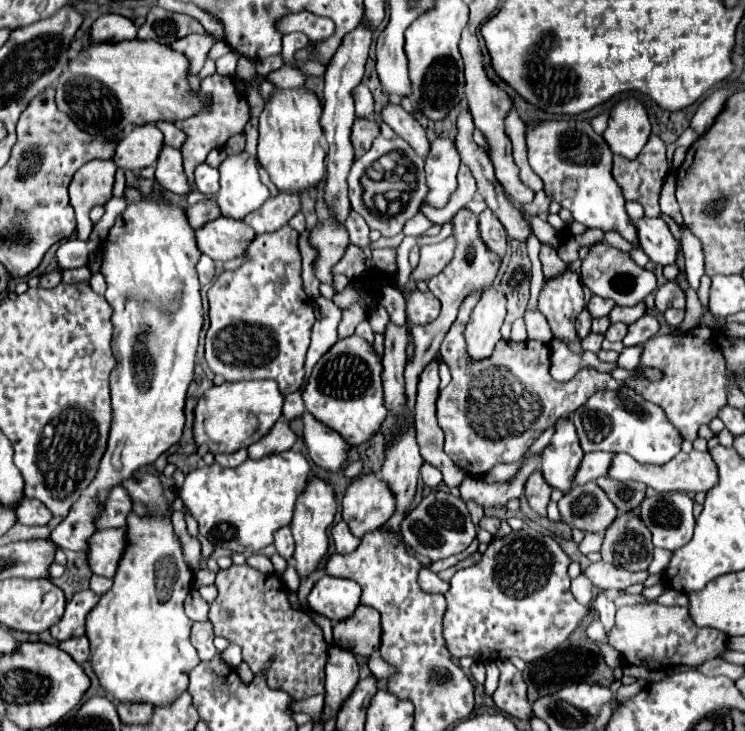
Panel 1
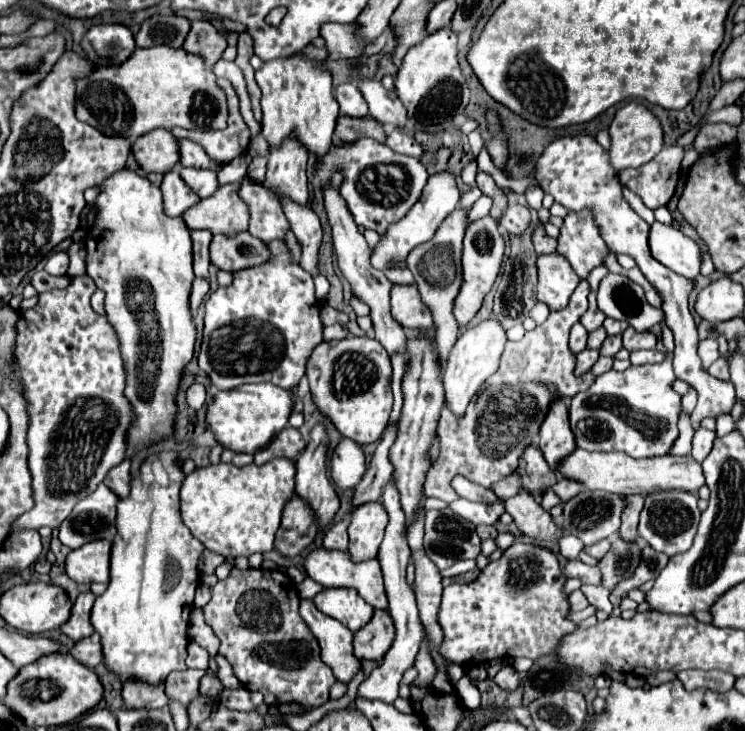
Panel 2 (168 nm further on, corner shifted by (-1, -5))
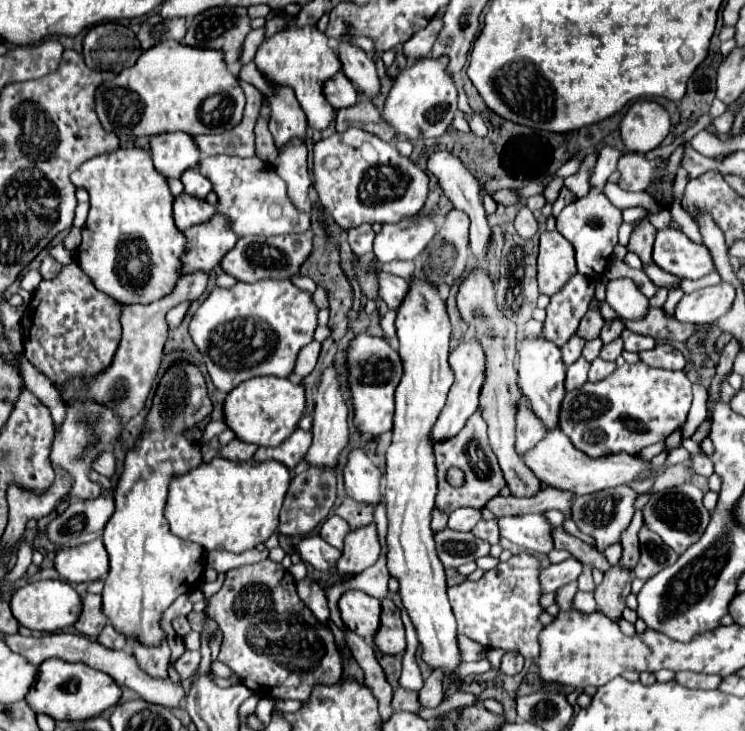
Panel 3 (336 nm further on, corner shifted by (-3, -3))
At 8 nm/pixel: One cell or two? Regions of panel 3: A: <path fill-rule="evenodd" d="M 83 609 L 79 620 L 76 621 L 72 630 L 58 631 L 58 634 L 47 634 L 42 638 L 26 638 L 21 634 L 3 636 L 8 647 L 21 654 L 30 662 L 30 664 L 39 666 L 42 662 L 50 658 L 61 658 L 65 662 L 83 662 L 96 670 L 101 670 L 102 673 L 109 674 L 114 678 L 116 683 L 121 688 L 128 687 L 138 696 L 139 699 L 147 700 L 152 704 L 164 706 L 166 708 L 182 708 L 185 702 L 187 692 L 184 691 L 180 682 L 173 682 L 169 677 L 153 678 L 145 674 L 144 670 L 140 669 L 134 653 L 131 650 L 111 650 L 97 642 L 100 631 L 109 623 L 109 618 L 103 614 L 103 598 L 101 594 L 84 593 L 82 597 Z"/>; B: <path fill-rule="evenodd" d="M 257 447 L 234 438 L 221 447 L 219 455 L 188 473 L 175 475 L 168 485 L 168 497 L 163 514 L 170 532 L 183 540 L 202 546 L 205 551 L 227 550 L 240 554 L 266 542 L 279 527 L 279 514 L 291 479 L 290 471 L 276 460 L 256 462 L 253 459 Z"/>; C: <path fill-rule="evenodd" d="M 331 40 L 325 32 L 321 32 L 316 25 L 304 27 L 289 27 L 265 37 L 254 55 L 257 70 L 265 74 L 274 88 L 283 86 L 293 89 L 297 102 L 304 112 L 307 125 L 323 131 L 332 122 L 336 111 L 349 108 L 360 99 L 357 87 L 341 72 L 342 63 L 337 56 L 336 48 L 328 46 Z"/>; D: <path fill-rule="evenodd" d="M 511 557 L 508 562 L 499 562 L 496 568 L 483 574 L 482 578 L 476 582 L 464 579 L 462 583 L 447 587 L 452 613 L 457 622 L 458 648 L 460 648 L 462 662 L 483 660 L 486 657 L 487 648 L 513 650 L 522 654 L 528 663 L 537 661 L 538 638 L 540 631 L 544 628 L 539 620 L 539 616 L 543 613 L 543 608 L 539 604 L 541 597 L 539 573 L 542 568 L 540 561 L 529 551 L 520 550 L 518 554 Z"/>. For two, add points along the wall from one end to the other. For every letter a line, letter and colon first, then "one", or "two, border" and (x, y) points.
A: two, border (72, 630), (76, 630), (96, 640)
B: two, border (219, 455), (232, 460), (253, 459)
C: two, border (340, 71), (333, 73), (322, 84), (323, 96), (335, 111)
D: two, border (459, 635), (467, 635), (486, 648)

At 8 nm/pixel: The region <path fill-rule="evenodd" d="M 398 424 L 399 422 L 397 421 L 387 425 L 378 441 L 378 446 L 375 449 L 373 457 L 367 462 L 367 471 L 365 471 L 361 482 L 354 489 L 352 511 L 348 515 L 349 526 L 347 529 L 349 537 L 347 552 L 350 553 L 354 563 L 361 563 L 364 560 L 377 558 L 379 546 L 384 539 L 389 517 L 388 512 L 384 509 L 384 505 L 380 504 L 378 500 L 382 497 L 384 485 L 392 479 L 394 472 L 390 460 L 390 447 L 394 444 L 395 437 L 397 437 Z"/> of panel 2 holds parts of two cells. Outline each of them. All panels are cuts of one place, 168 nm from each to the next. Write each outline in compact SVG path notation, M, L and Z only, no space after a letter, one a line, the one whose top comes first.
M398 421L388 424L382 433L373 457L367 462L367 471L354 489L352 510L361 507L361 504L378 501L382 497L384 485L392 479L394 468L390 460L390 447L397 437L398 424Z
M379 501L361 504L348 515L347 535L350 553L354 563L377 558L379 546L384 539L389 521L388 512Z

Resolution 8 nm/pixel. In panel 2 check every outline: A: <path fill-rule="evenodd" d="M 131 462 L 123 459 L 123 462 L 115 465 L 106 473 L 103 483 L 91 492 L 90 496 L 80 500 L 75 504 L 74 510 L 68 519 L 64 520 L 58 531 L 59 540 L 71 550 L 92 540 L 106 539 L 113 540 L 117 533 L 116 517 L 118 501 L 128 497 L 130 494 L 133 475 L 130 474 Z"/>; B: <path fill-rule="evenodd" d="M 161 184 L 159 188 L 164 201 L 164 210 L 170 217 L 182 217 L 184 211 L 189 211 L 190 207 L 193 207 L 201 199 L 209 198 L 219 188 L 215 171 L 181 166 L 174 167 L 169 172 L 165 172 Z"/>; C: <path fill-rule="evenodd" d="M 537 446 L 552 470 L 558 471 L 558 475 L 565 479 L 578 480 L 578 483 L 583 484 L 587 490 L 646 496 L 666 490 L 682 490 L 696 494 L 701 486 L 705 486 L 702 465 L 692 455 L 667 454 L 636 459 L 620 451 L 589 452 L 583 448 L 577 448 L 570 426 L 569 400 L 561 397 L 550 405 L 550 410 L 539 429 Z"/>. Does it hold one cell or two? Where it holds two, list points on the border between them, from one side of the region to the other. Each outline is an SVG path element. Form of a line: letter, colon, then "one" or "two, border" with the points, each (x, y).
A: two, border (102, 483), (112, 491), (120, 499)
B: two, border (179, 166), (177, 172), (181, 179), (200, 199)
C: two, border (577, 448), (556, 468), (557, 470)

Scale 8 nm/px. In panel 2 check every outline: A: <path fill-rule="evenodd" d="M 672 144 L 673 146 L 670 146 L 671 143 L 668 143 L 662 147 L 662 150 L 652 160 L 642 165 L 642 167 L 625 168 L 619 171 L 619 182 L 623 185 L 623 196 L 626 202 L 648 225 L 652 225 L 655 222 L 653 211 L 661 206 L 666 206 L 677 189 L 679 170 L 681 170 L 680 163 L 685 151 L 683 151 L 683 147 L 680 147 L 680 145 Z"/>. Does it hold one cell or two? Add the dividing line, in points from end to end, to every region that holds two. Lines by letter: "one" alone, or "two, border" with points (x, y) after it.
A: two, border (623, 187), (627, 187), (652, 211)

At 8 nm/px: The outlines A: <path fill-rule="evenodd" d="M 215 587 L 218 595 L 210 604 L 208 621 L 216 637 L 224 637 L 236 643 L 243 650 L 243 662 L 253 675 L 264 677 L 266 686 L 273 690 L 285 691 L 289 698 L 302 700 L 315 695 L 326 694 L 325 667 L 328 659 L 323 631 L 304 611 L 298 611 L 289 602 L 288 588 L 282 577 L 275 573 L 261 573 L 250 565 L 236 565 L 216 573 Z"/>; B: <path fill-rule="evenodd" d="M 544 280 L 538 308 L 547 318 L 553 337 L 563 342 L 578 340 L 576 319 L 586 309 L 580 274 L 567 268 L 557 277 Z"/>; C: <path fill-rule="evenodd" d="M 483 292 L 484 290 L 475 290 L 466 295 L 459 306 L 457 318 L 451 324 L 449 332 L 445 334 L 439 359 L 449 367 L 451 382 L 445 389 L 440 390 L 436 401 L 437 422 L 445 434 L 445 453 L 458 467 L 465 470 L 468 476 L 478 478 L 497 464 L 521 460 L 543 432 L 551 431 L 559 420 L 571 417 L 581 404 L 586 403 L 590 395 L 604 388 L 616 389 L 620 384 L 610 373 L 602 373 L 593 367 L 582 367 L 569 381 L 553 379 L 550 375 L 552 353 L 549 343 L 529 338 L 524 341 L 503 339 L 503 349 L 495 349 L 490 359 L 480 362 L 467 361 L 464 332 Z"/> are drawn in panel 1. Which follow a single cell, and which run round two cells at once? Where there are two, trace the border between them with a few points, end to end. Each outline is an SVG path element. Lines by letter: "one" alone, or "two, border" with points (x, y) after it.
A: one
B: one
C: one

